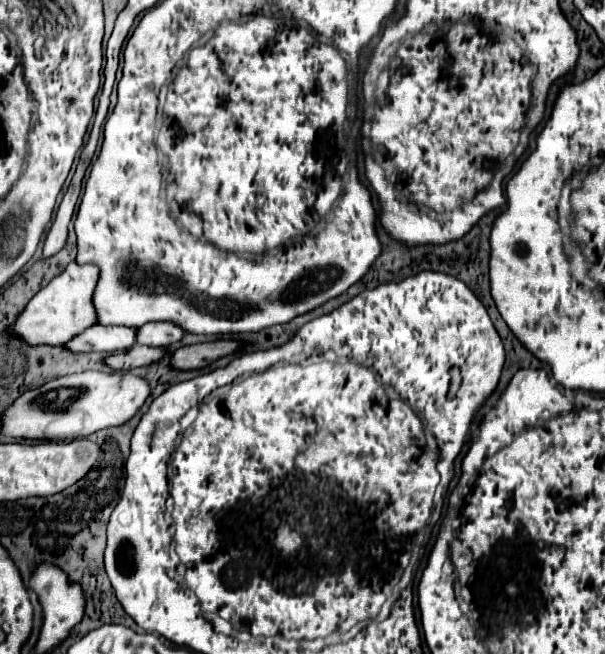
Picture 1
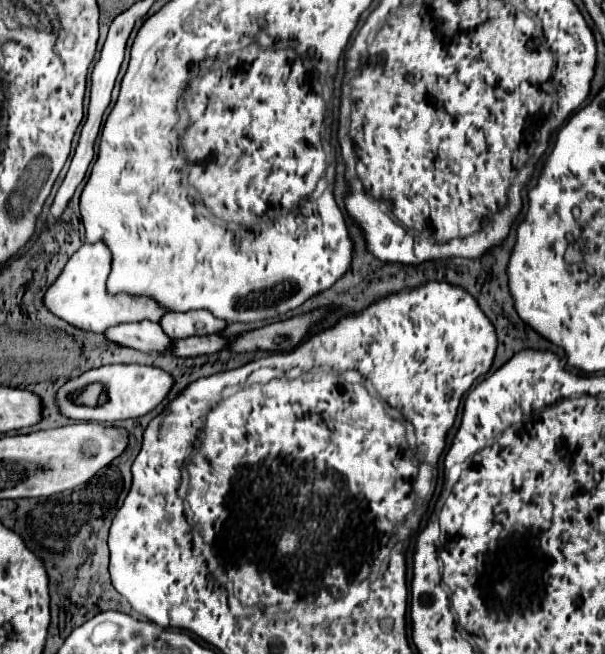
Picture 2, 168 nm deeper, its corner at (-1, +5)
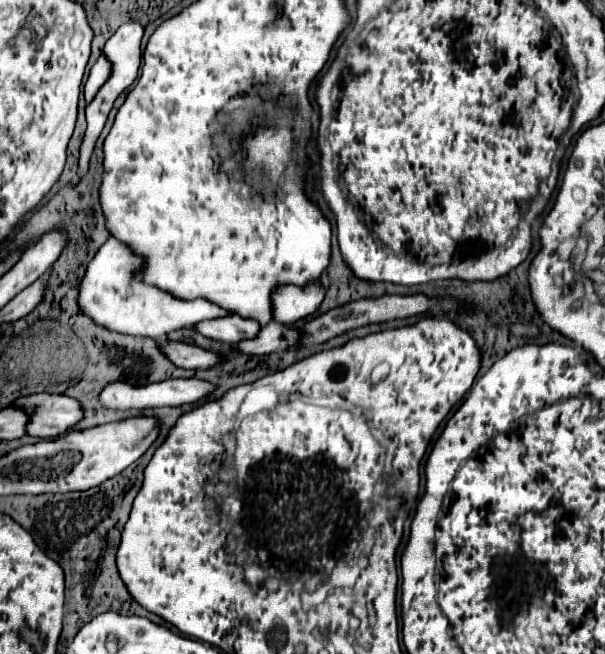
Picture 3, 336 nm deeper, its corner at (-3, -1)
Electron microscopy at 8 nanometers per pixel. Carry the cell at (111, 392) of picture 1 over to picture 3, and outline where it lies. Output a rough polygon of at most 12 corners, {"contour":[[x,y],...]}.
{"contour":[[166,379],[146,387],[110,383],[110,409],[196,403],[216,391],[202,379]]}

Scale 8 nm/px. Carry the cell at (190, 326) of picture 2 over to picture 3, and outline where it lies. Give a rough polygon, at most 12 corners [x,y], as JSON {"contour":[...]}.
{"contour":[[238,315],[196,325],[198,333],[240,343],[256,337],[260,323]]}

